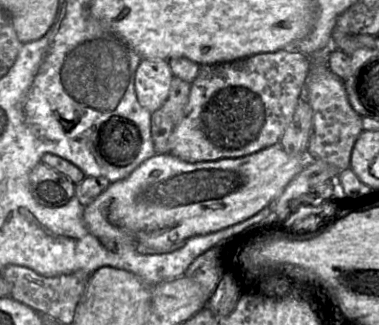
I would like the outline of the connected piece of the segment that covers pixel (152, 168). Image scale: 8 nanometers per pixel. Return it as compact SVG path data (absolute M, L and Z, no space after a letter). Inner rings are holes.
M277 143L251 155L215 161L186 162L168 154L155 154L141 163L127 178L111 183L84 208L83 219L98 239L133 241L150 248L170 248L191 237L208 234L242 222L268 207L289 182L314 159L306 151L288 154Z

